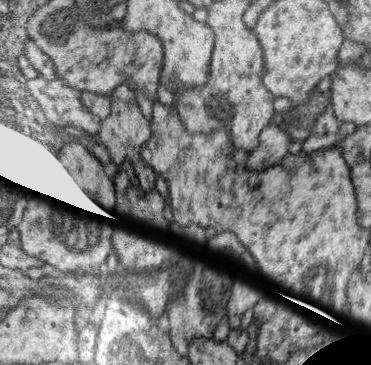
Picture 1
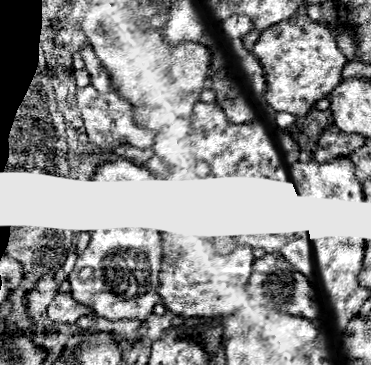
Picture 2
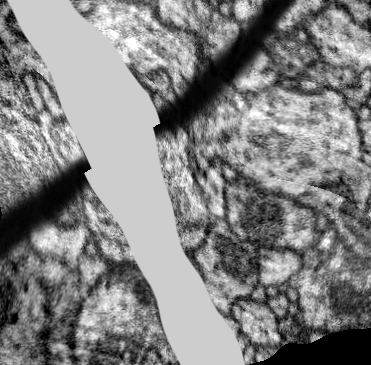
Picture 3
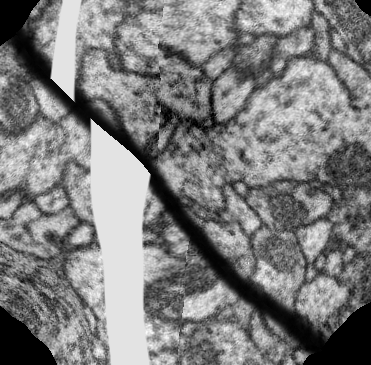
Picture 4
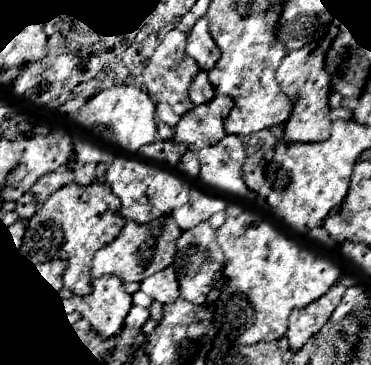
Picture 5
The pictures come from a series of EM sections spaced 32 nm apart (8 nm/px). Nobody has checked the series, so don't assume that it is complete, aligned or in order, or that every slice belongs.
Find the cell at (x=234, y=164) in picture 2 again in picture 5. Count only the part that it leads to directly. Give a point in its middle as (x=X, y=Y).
(x=274, y=267)

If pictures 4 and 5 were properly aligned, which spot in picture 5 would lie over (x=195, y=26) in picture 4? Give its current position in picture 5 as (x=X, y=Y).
(x=357, y=218)

